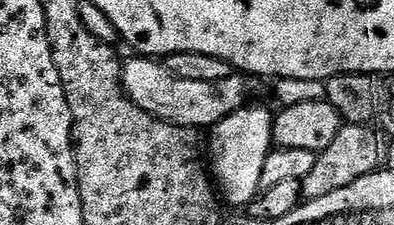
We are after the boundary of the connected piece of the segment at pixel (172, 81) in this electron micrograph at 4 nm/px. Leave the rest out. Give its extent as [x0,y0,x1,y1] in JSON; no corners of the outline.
[123,58,252,129]

